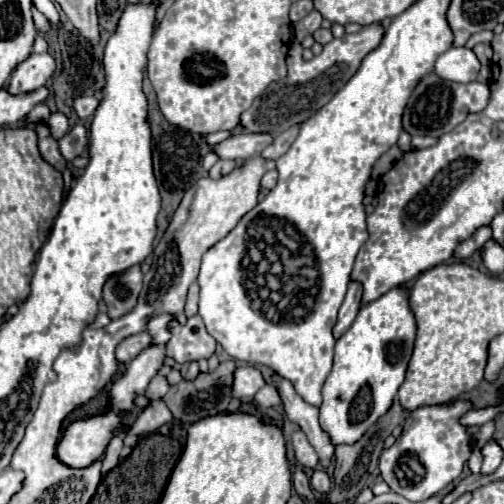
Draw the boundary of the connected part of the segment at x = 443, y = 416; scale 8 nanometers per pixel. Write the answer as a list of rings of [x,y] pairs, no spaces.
[[[452,400],[446,404],[420,406],[416,410],[410,410],[408,418],[402,424],[402,434],[388,450],[382,452],[378,464],[380,476],[392,492],[412,502],[422,502],[458,480],[472,452],[468,428],[460,424],[460,418],[468,410],[472,410],[470,400]]]

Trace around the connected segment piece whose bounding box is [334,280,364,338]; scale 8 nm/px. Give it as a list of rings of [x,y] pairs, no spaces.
[[[352,280],[350,286],[348,286],[346,300],[344,300],[344,304],[340,308],[340,314],[338,314],[338,324],[334,326],[334,336],[336,338],[340,338],[350,328],[350,324],[354,322],[360,306],[362,306],[362,292],[364,292],[362,284],[356,282],[356,280]]]

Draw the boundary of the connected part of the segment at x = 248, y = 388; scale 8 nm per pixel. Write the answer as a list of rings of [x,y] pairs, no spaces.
[[[240,366],[234,372],[234,396],[236,398],[252,398],[266,384],[262,372],[254,366]]]

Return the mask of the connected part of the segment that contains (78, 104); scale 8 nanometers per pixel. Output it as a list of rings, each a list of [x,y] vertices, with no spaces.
[[[78,98],[78,100],[74,100],[74,110],[78,112],[80,118],[94,116],[96,108],[98,108],[98,100],[96,98]]]

